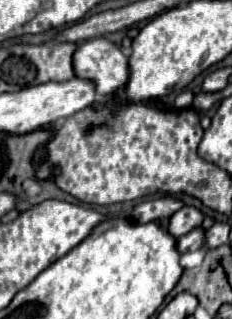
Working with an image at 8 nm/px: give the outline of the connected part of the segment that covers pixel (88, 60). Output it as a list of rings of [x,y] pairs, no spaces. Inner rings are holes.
[[[105,37],[87,39],[77,45],[73,53],[73,71],[75,77],[91,81],[95,93],[101,97],[119,93],[129,77],[127,57]]]

